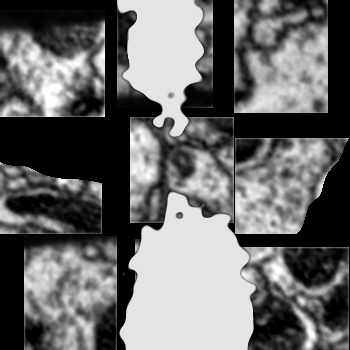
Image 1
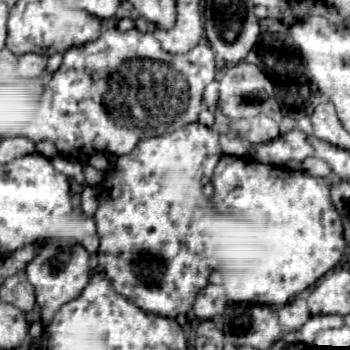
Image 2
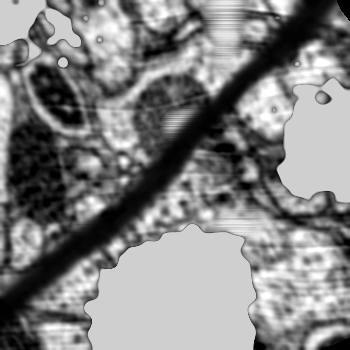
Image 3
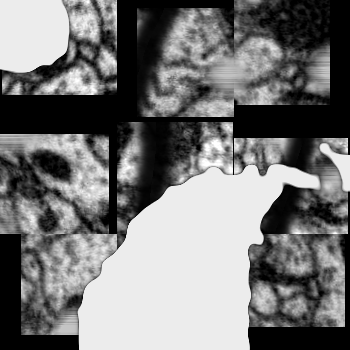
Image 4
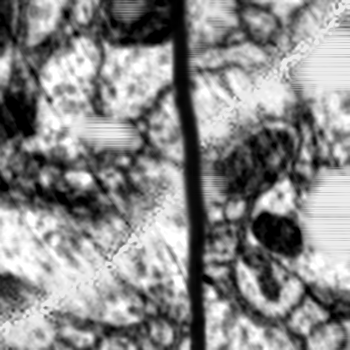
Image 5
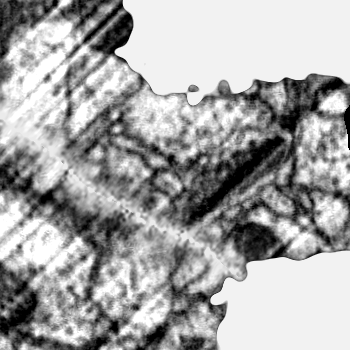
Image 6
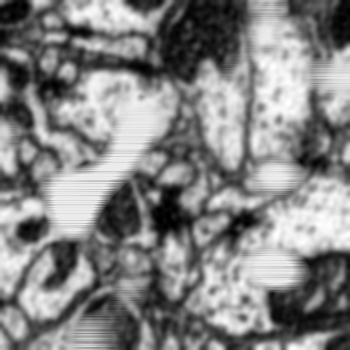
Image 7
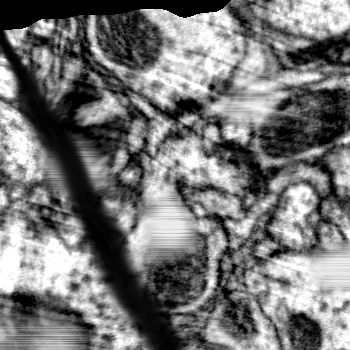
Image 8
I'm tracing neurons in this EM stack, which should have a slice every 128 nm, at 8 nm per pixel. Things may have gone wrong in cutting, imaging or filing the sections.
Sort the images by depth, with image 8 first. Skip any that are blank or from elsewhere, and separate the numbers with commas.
8, 7, 6, 5, 4, 3, 2, 1

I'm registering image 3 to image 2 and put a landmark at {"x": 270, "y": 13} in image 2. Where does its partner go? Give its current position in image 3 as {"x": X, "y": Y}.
{"x": 10, "y": 95}

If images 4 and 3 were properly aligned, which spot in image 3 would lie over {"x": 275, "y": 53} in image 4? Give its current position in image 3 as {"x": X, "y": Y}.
{"x": 30, "y": 231}

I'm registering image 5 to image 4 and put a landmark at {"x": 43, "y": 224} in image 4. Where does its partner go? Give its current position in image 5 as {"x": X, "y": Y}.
{"x": 269, "y": 287}

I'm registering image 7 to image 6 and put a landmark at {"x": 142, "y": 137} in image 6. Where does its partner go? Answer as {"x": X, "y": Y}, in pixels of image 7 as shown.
{"x": 165, "y": 131}

